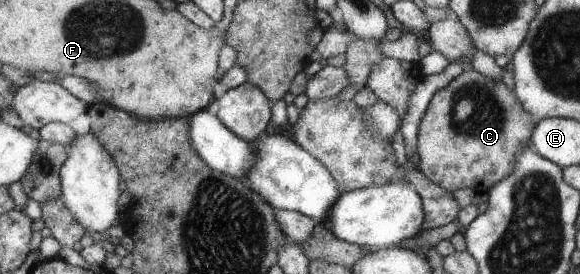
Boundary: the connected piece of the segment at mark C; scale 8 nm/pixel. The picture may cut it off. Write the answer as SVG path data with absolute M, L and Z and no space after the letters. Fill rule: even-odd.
M464 67L462 73L459 73L452 81L448 82L447 86L440 88L434 95L432 95L426 106L425 112L422 114L420 121L418 122L416 139L419 155L419 171L424 174L426 179L429 179L432 183L439 185L441 188L444 188L449 192L452 192L455 189L465 189L469 187L485 192L490 186L493 186L494 183L504 179L506 175L511 172L514 154L517 154L517 151L522 146L528 145L530 134L535 125L536 119L524 110L521 103L513 94L513 91L508 91L501 81L494 81L490 78L483 77L480 73L473 70L472 67Z

